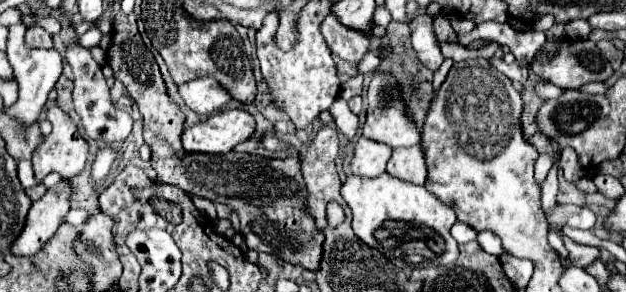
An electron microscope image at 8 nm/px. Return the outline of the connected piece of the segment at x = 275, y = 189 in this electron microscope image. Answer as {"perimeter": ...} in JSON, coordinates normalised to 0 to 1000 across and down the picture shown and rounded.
{"perimeter":[[[181,72],[171,223],[181,236],[181,264],[200,291],[206,332],[222,360],[228,394],[228,469],[241,510],[241,572],[254,620],[280,634],[296,661],[359,695],[379,723],[388,764],[385,805],[398,853],[427,860],[468,908],[506,921],[516,853],[516,798],[503,777],[500,743],[490,743],[481,723],[487,627],[478,545],[423,545],[375,517],[359,531],[299,524],[289,497],[296,394],[267,325],[254,223],[244,182],[232,161],[216,72]]]}

